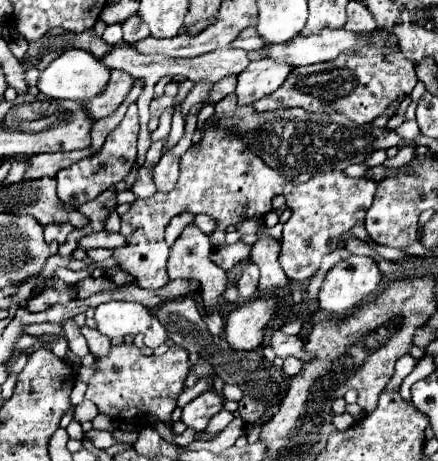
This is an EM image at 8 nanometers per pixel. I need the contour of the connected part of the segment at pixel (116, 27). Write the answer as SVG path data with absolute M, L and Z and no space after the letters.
M111 24L111 26L107 26L105 28L105 32L103 32L103 40L105 42L109 42L109 44L115 44L117 40L121 40L123 38L123 31L121 24Z

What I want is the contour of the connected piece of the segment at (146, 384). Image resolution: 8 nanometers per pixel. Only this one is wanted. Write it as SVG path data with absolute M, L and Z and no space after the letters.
M135 344L111 346L109 354L95 360L95 374L87 382L85 398L91 400L99 412L115 418L117 422L139 422L139 416L155 416L171 426L171 412L175 410L175 400L185 388L185 378L189 374L187 350L171 346L161 356L145 356Z

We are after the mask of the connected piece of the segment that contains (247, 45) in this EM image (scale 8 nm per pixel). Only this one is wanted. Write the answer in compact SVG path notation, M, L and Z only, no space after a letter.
M247 28L243 30L237 40L231 44L233 48L243 48L245 52L251 52L251 50L259 50L263 48L267 42L261 38L261 34L257 32L257 28Z

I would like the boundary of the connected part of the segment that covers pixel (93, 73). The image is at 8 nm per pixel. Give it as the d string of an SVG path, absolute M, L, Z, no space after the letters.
M65 50L59 58L55 58L43 72L39 78L39 90L41 94L49 96L49 98L67 98L67 100L93 100L95 96L99 96L107 82L109 82L109 74L111 70L99 60L95 58L91 52L85 50Z

